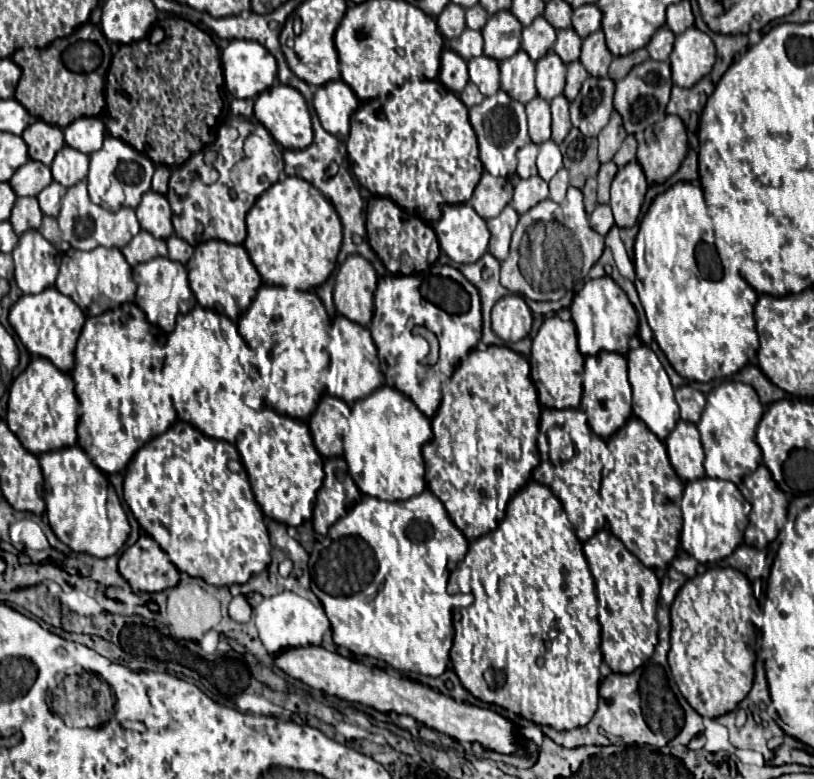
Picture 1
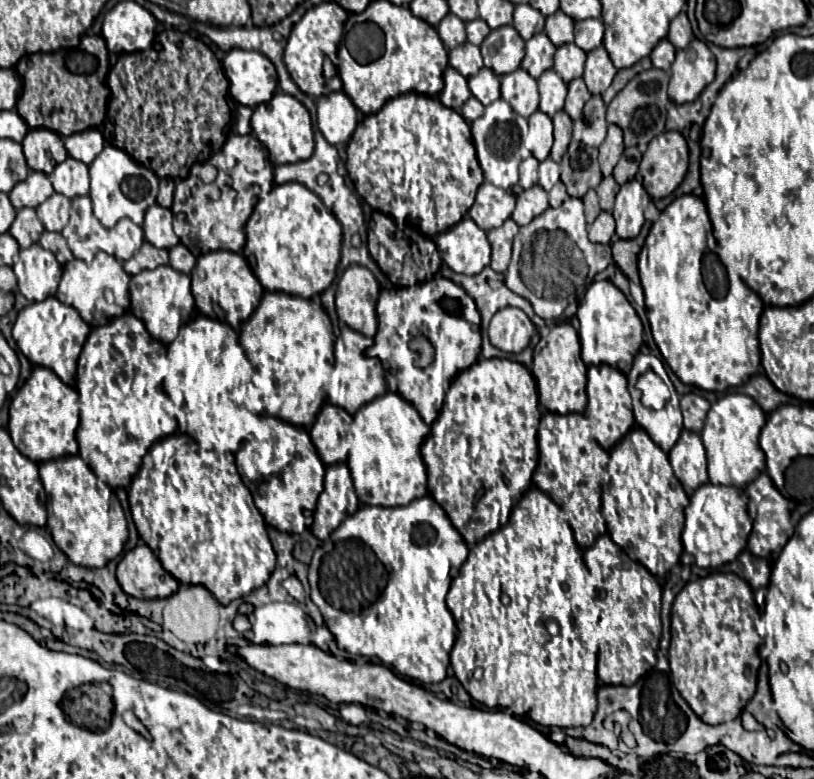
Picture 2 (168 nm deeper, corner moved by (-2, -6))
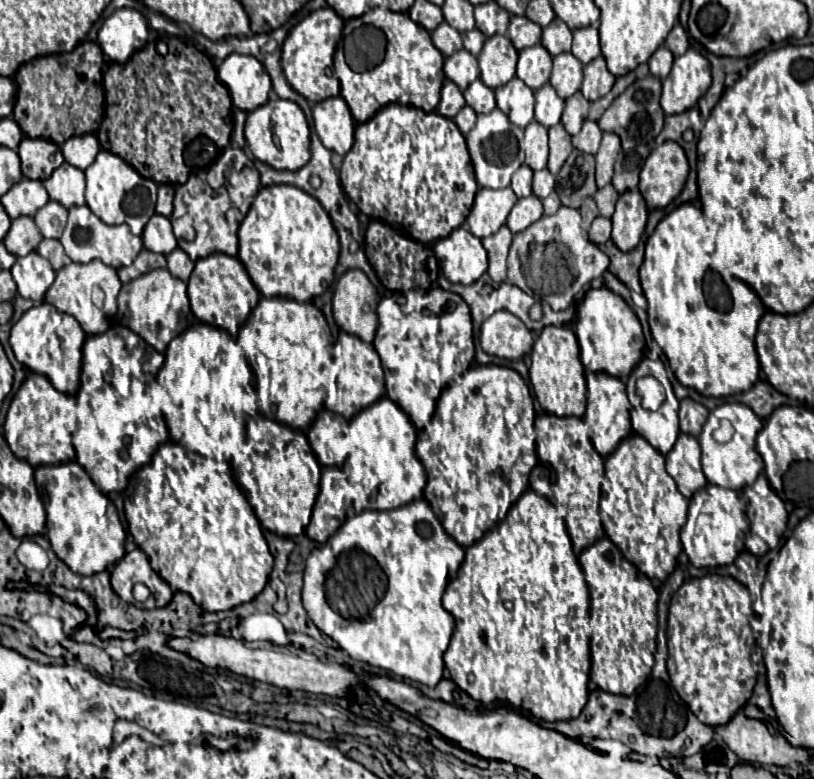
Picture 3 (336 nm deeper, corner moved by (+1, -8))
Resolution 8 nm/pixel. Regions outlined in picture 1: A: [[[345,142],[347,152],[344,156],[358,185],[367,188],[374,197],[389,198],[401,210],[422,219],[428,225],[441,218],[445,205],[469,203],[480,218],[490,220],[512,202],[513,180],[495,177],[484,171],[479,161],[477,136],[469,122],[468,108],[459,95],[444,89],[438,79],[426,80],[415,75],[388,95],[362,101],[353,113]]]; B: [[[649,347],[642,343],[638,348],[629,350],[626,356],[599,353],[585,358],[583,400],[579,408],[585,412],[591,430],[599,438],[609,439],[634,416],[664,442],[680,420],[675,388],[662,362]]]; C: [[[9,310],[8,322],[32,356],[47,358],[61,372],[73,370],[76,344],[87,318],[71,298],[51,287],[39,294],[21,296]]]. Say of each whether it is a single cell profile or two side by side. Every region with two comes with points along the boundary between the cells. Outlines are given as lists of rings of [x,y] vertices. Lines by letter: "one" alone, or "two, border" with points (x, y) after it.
A: two, border (484, 171), (480, 175), (468, 202)
B: two, border (626, 356), (627, 378), (631, 388), (631, 413), (633, 415)
C: one

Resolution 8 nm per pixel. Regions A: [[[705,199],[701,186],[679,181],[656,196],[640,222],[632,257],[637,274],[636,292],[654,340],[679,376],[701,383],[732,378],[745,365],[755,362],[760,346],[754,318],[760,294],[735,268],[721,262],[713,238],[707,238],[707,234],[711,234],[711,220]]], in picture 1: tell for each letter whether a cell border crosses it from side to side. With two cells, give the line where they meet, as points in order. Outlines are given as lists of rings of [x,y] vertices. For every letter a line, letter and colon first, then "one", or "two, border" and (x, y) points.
A: one

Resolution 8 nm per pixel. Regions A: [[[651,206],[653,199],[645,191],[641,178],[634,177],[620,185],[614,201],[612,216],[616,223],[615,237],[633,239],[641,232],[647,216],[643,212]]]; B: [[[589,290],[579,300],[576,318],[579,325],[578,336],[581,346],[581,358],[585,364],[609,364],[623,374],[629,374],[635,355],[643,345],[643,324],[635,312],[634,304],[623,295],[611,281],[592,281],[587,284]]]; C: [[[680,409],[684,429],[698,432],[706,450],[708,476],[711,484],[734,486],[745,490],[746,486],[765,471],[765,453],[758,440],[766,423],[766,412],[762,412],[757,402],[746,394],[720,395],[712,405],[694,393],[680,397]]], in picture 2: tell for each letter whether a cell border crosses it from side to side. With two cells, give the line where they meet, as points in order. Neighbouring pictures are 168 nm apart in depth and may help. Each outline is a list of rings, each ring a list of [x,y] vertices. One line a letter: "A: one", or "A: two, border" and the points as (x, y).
A: one
B: one
C: two, border (710, 405), (704, 419), (700, 432)

